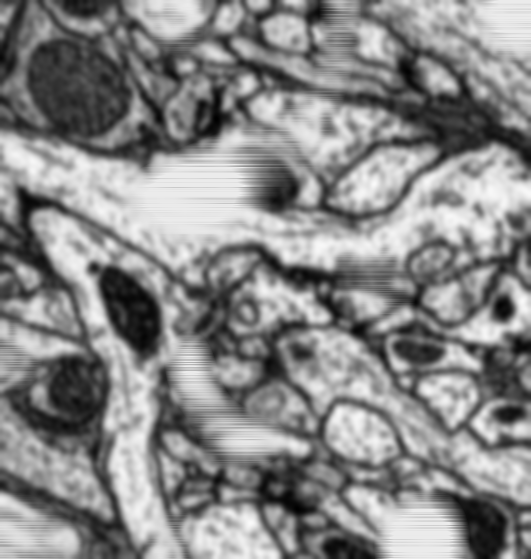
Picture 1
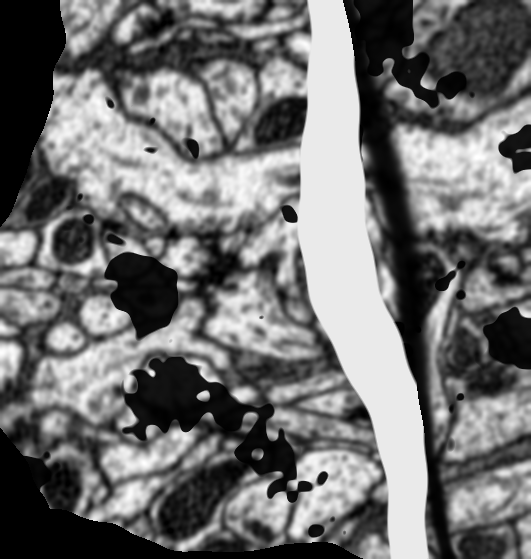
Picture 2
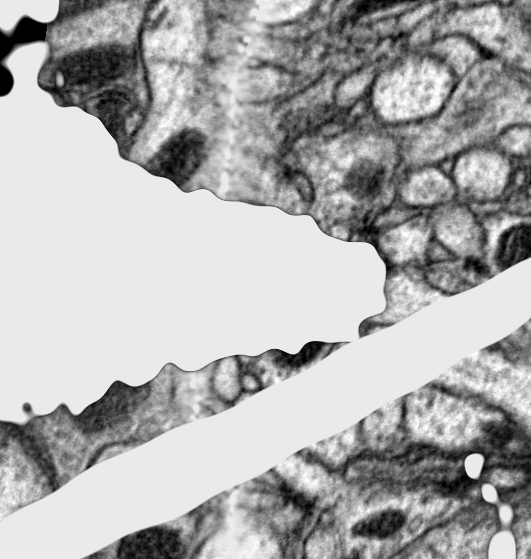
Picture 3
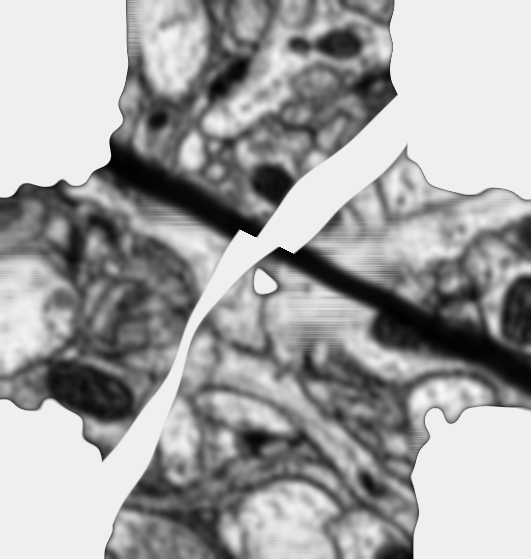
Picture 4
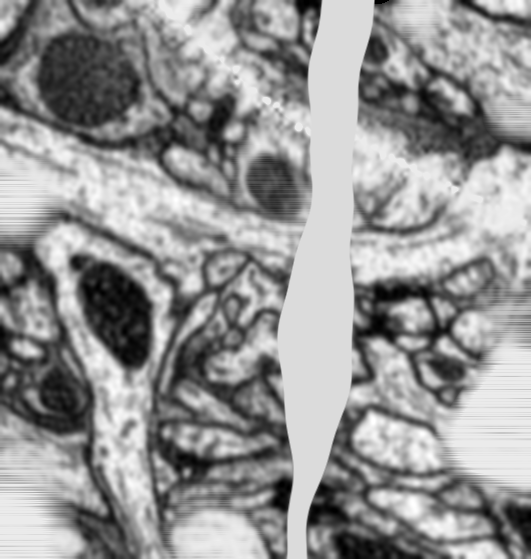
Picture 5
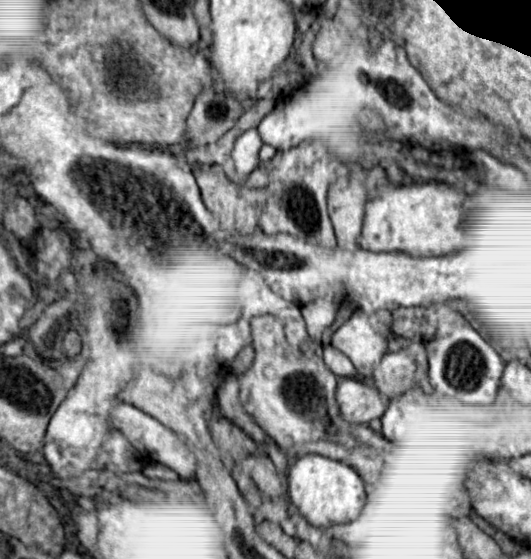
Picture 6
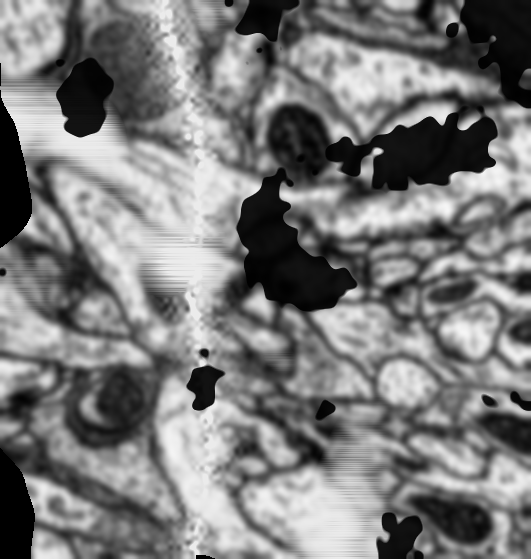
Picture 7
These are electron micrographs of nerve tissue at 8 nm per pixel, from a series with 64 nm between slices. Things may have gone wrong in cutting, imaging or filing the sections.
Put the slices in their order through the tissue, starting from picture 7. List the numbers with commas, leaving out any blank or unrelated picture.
7, 1, 5, 2, 3, 6, 4

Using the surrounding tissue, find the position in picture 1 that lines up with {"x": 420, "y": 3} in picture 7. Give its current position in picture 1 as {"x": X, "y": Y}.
{"x": 401, "y": 55}

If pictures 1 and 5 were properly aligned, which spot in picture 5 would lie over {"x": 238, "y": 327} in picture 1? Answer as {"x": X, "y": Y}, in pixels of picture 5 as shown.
{"x": 223, "y": 321}

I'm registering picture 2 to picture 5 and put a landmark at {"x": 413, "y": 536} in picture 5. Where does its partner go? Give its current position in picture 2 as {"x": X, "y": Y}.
{"x": 182, "y": 469}

